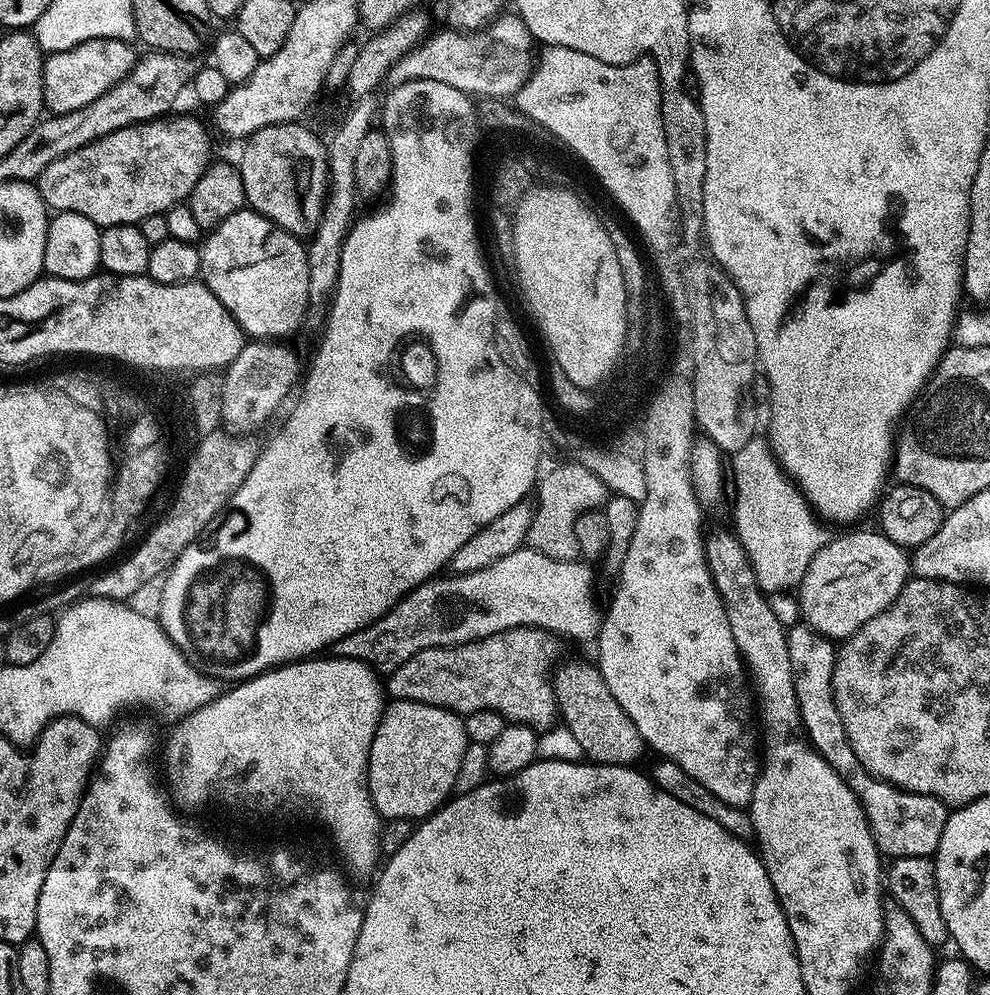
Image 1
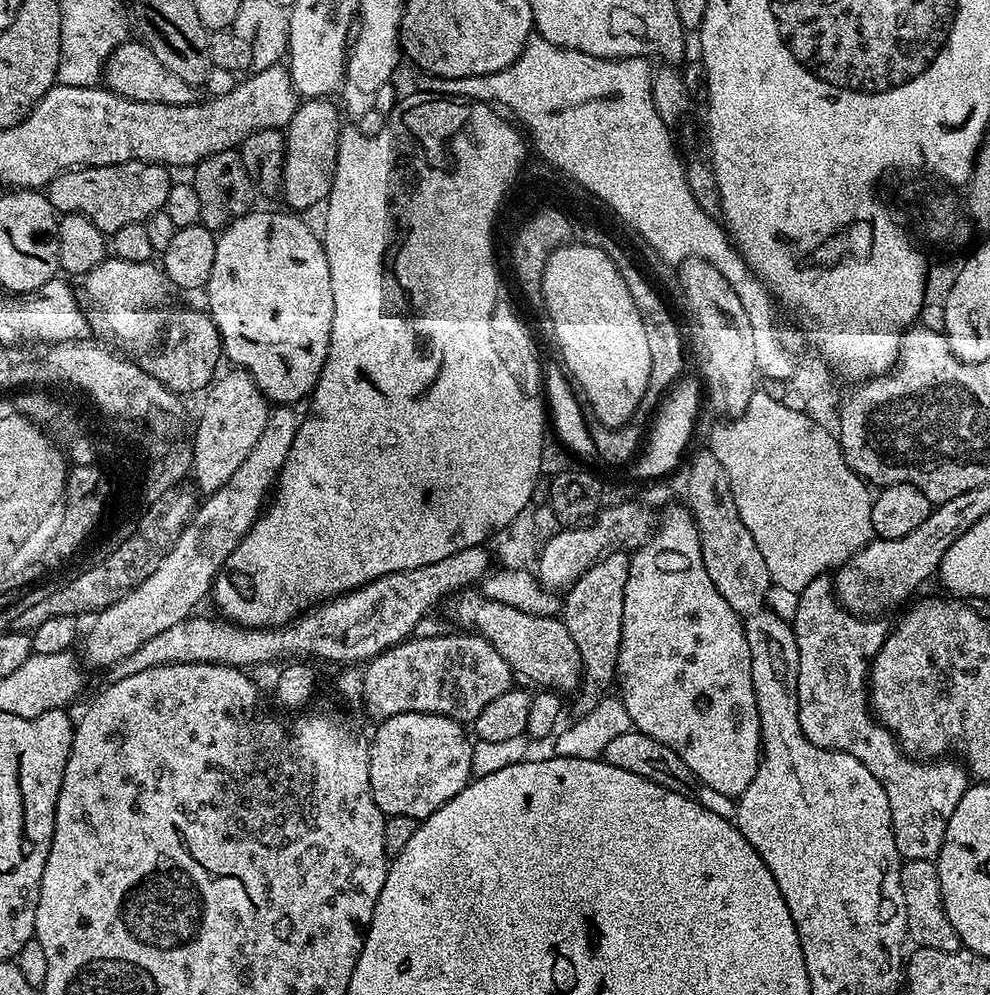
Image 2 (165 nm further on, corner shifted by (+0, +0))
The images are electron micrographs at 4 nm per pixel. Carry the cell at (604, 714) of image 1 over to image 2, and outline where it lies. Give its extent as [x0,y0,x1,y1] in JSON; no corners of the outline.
[452,590,584,694]

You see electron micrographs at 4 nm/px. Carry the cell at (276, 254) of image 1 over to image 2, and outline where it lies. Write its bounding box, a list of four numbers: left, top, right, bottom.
[206,210,333,406]

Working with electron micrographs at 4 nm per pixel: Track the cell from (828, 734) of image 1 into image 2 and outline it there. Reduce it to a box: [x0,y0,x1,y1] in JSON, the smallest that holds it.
[790,575,970,861]

